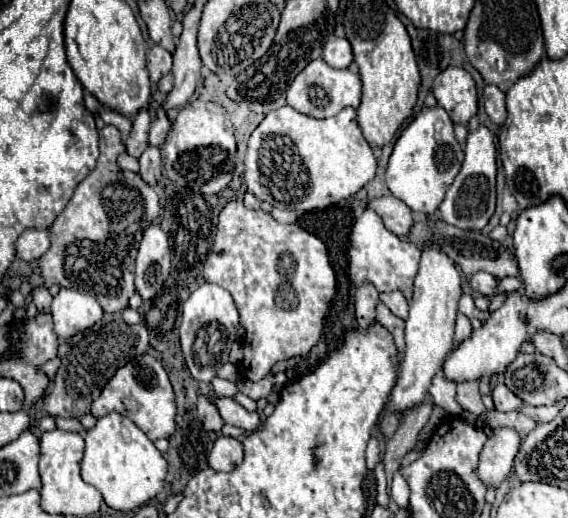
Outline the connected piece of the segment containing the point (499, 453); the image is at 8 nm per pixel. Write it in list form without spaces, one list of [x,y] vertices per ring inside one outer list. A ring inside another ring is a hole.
[[[499,428],[487,438],[479,460],[479,478],[485,486],[497,488],[509,476],[519,442],[521,438],[513,428]]]

